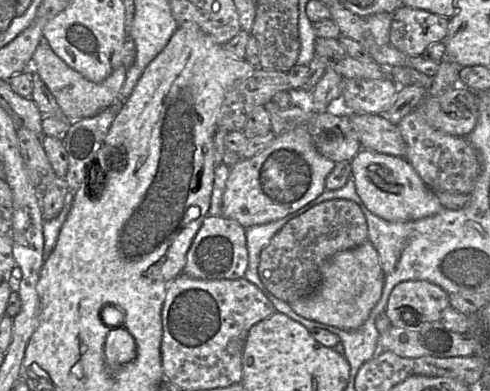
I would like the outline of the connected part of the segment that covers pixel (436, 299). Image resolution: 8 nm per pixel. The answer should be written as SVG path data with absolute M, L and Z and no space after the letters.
M408 280L398 283L393 288L384 312L391 326L415 328L426 322L439 321L442 311L448 306L450 306L448 294L438 285L426 280Z

